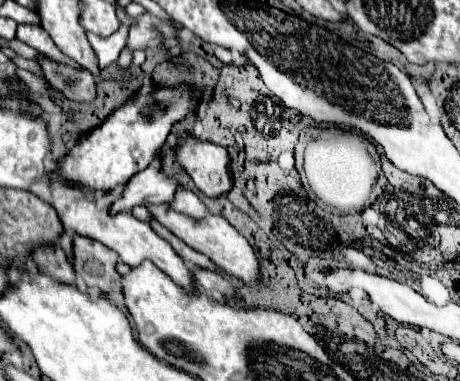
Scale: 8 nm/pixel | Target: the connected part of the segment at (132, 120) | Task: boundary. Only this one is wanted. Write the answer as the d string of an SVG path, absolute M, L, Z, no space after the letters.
M187 87L155 89L145 97L117 107L103 125L83 135L75 147L57 161L57 173L63 179L91 191L109 193L117 185L125 185L135 173L145 169L165 143L171 125L183 119L191 109L191 95Z

